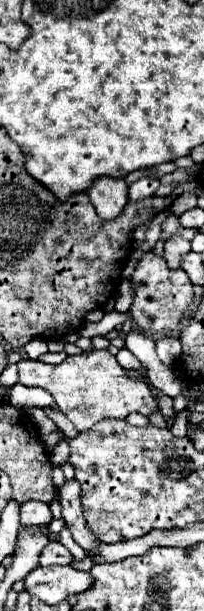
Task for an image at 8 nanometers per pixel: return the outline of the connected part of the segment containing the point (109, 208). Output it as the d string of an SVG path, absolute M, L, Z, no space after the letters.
M98 177L88 189L88 195L98 217L114 219L128 203L128 185L116 177Z

